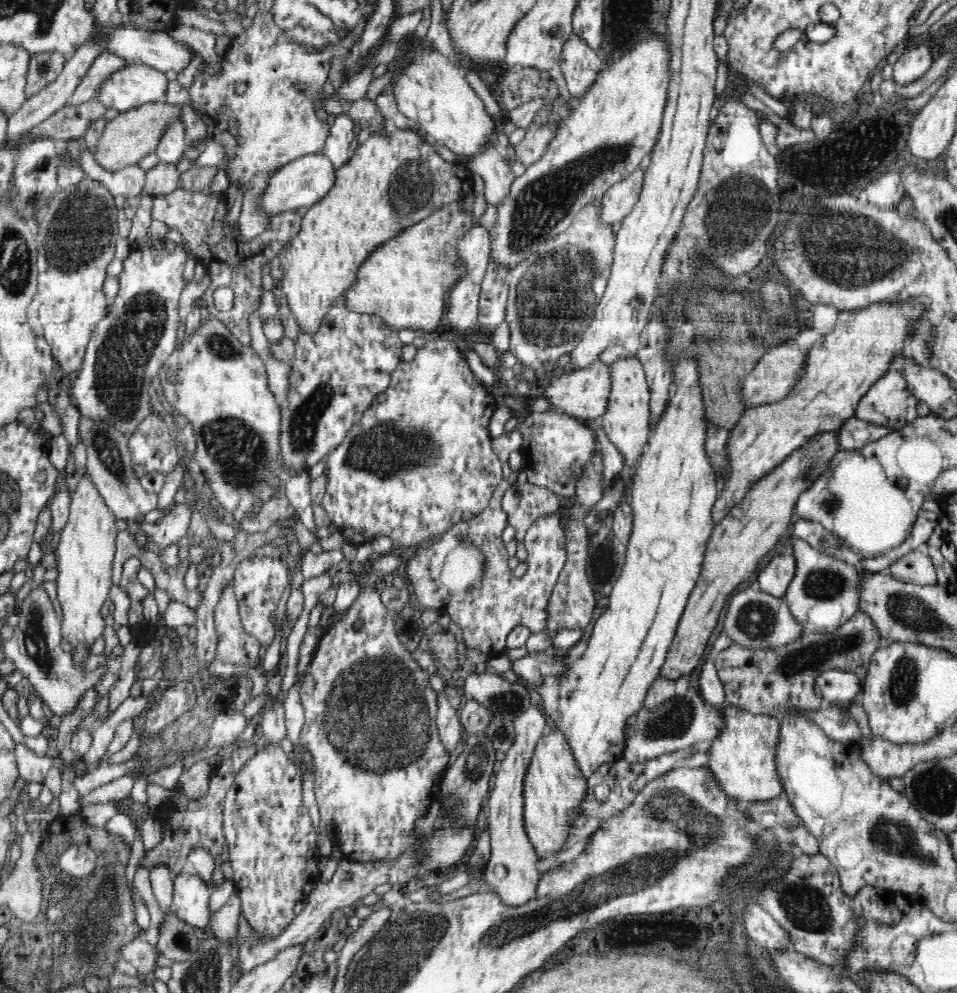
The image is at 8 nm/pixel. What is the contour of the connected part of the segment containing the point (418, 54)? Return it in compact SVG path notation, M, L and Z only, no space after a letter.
M418 44L410 56L410 66L406 66L393 82L392 92L400 112L424 129L429 138L442 142L459 159L462 156L476 156L488 146L490 134L495 130L493 118L468 84L463 71L450 64L450 60L438 50L428 50L428 46Z

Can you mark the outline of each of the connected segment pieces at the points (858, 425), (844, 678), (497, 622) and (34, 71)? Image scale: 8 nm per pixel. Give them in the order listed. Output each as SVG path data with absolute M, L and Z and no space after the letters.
M852 416L842 424L838 432L838 446L842 451L863 448L891 432L890 427L878 426Z
M824 671L817 676L813 687L825 705L845 704L862 695L862 680L851 672Z
M518 428L505 432L498 438L491 438L491 448L497 454L504 472L501 484L498 484L489 505L482 513L471 520L456 524L450 532L442 536L442 540L454 540L454 542L468 540L468 542L474 542L474 546L478 546L480 550L488 550L488 552L482 552L486 562L484 562L480 580L476 580L464 592L450 594L450 600L446 600L446 604L444 600L440 600L440 606L436 606L436 600L432 594L434 608L438 608L440 613L448 614L452 622L462 630L462 642L465 646L485 654L488 660L504 652L507 648L506 638L512 632L512 628L526 626L531 633L542 632L549 617L547 606L550 596L566 562L566 536L560 527L562 517L560 512L555 512L554 515L543 516L536 520L523 539L528 552L528 569L524 576L515 577L508 567L509 556L504 543L500 540L500 534L509 525L509 517L502 508L502 500L504 494L517 484L517 476L521 469L510 470L508 459L509 454L519 452L521 446L522 436Z
M60 52L31 54L25 84L25 97L32 98L42 88L53 83L63 71L66 59Z

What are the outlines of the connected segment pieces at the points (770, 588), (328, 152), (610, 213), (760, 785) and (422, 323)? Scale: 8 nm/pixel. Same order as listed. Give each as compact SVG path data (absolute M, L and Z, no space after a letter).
M778 555L774 557L757 577L761 592L783 599L795 572L794 555Z
M348 115L336 117L323 148L323 153L335 168L340 168L350 158L350 142L353 138L354 121Z
M638 167L624 180L610 187L606 194L600 198L599 216L604 223L610 226L621 221L638 200L643 184L644 171Z
M726 710L726 720L720 728L720 736L715 737L714 744L710 747L710 774L714 775L722 790L729 797L734 797L739 802L764 802L772 800L783 794L782 781L775 770L774 750L779 744L779 718L772 715L762 715L745 710Z
M454 201L448 208L438 209L433 215L413 224L398 233L398 236L386 240L375 248L375 252L360 265L354 284L344 292L341 301L352 312L379 316L385 323L397 331L411 328L439 334L444 329L444 316L447 308L448 290L458 282L458 278L466 272L466 262L458 253L458 240L475 224L473 213L462 209L459 201Z

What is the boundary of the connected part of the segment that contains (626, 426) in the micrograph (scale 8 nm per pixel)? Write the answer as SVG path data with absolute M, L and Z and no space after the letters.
M636 358L610 364L610 398L602 415L602 429L628 467L637 467L651 434L650 389L642 363Z

